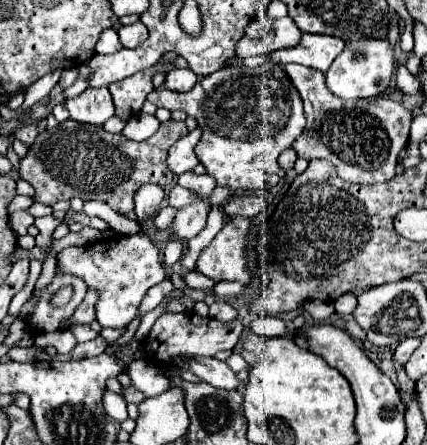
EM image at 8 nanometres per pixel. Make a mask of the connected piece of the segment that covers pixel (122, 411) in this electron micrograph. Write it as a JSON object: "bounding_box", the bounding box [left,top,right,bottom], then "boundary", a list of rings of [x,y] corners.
{"bounding_box":[103,391,127,421],"boundary":[[[105,391],[103,405],[105,405],[105,413],[109,417],[113,417],[115,421],[125,421],[127,419],[127,403],[125,403],[125,399],[121,395]]]}

